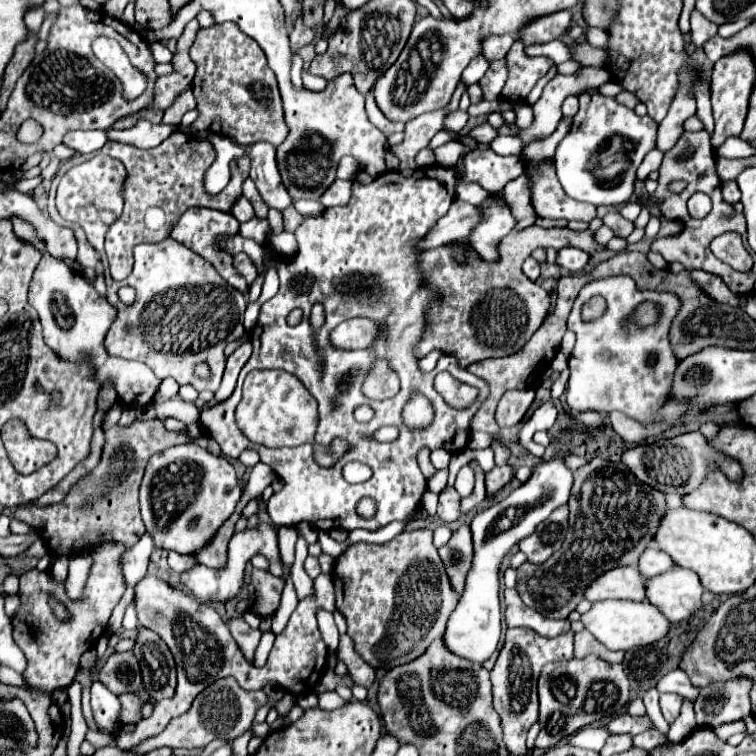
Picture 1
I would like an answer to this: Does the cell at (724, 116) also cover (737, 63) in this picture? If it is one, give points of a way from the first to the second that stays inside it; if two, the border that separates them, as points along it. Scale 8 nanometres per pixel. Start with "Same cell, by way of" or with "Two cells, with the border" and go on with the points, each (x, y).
Same cell, by way of (729, 88)

